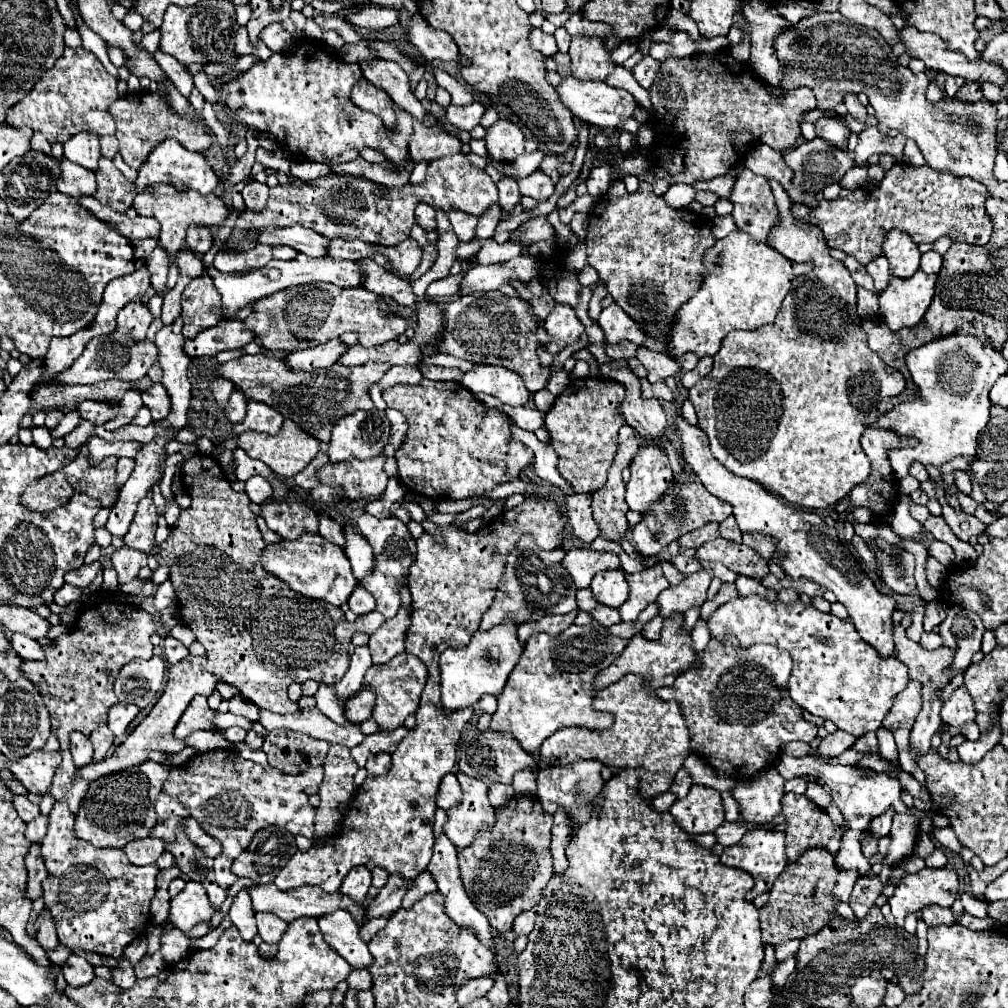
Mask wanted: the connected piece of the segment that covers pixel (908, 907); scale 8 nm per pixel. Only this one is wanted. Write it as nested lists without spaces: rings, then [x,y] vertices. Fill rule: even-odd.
[[[922,869],[914,875],[904,875],[900,885],[896,885],[894,895],[888,899],[892,915],[898,925],[904,925],[908,913],[916,913],[928,905],[952,907],[958,895],[956,871],[942,869]]]

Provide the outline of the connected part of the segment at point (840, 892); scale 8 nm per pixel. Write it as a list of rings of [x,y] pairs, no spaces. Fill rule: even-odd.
[[[854,871],[840,873],[840,875],[838,875],[838,885],[836,885],[836,889],[834,889],[834,895],[836,895],[838,899],[842,899],[844,903],[848,903],[848,901],[850,901],[850,893],[852,893],[852,887],[854,887],[856,879],[858,879],[858,875],[856,875]]]

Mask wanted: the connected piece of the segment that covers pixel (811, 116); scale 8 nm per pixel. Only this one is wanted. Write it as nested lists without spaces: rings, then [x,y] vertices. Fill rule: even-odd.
[[[810,109],[810,111],[804,111],[802,113],[802,121],[818,121],[818,119],[822,119],[823,117],[836,117],[837,114],[831,111],[822,111],[820,109]]]

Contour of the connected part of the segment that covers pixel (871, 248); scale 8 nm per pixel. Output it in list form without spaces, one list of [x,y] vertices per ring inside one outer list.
[[[896,163],[880,183],[868,183],[854,193],[842,189],[834,201],[820,199],[816,207],[792,203],[792,215],[818,225],[828,247],[840,249],[866,265],[882,253],[882,241],[890,229],[904,229],[916,243],[934,243],[938,237],[948,235],[956,243],[986,245],[992,233],[984,209],[986,199],[986,187],[974,179],[938,173],[928,165],[904,167],[904,163]]]

